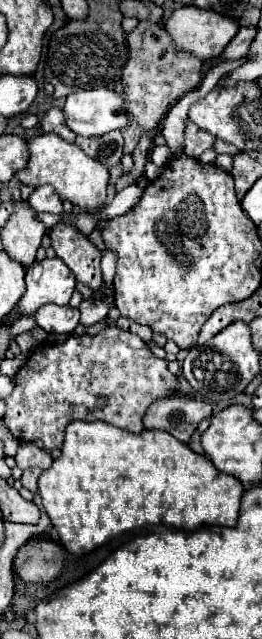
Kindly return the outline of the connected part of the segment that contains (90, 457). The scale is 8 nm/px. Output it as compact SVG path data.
M74 420L68 424L62 456L42 472L38 490L42 496L42 506L48 512L52 526L58 530L64 548L74 556L84 556L90 550L102 546L108 538L128 530L144 528L148 524L160 524L174 530L234 526L238 522L240 498L244 494L244 486L234 476L218 472L206 456L192 452L172 434L160 430L144 430L142 434L132 434L100 420Z

